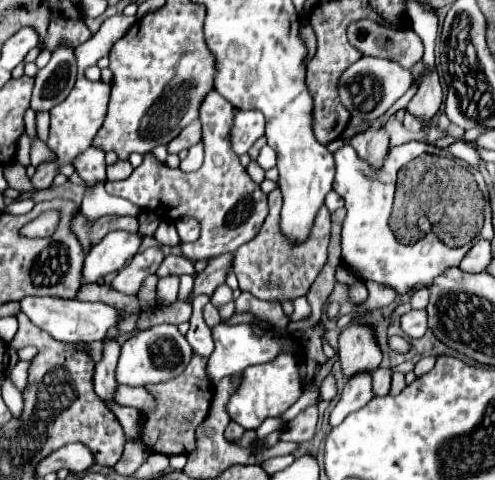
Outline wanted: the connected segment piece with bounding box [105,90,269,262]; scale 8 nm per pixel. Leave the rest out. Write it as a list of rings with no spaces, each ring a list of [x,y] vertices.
[[[211,90],[201,102],[201,124],[203,124],[203,146],[205,160],[197,172],[181,172],[157,162],[153,156],[145,156],[143,164],[121,182],[107,182],[105,190],[113,196],[125,198],[145,212],[153,212],[159,218],[177,220],[191,216],[201,224],[201,238],[193,244],[183,244],[181,250],[189,260],[215,258],[225,252],[235,252],[241,244],[253,240],[267,218],[267,196],[261,192],[245,168],[239,164],[239,156],[231,152],[229,128],[233,124],[235,108]]]

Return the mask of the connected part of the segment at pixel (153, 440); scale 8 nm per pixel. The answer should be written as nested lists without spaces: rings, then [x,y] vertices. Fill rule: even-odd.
[[[193,352],[191,364],[179,376],[163,384],[147,384],[147,392],[155,398],[155,406],[143,412],[143,444],[153,454],[189,454],[195,450],[195,430],[207,418],[215,386],[207,380],[207,358]]]

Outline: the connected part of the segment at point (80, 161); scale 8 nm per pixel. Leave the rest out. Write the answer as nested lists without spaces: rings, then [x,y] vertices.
[[[87,148],[73,162],[75,172],[83,178],[87,188],[93,188],[99,182],[107,182],[105,178],[105,152],[99,148]]]

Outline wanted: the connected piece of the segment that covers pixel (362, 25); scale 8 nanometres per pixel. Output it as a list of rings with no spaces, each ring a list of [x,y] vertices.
[[[359,20],[347,26],[347,38],[351,46],[365,56],[377,56],[395,60],[403,68],[413,68],[423,56],[421,38],[411,30],[385,28],[371,20]]]

